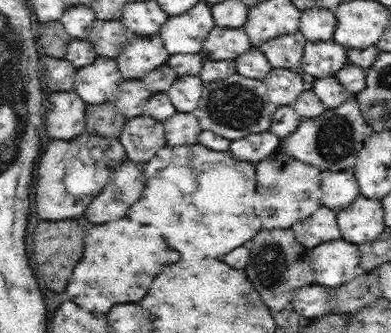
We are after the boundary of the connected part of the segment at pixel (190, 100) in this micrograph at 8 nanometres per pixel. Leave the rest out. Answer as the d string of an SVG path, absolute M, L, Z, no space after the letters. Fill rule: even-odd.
M183 75L175 79L167 94L177 112L192 112L197 109L204 82L199 75Z

